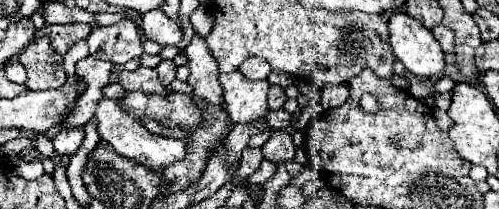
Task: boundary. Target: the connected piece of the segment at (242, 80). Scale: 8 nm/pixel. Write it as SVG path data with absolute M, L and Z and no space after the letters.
M240 70L230 74L220 74L218 82L224 90L222 106L232 116L232 122L254 122L268 114L266 94L270 88L268 80L248 80Z

